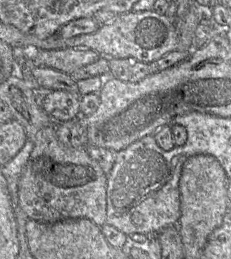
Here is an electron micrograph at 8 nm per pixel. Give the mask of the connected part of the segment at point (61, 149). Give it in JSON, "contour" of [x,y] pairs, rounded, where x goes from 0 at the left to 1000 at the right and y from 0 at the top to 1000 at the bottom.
{"contour":[[[212,483],[152,525],[152,564],[78,703],[82,799],[130,849],[225,865],[286,846],[372,842],[442,876],[463,842],[463,676],[372,571],[273,560],[247,529],[247,490]]]}

